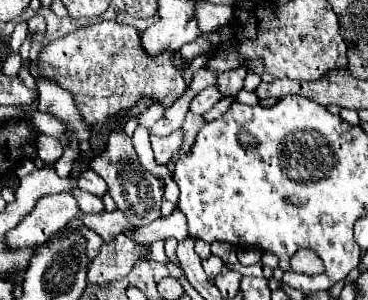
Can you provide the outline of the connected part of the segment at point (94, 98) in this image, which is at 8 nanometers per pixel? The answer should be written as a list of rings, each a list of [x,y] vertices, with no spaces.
[[[97,22],[43,46],[29,70],[35,80],[49,78],[71,92],[85,124],[95,126],[133,108],[141,98],[169,108],[187,90],[181,70],[171,64],[171,56],[171,52],[153,58],[147,56],[139,42],[139,30],[133,26]]]

